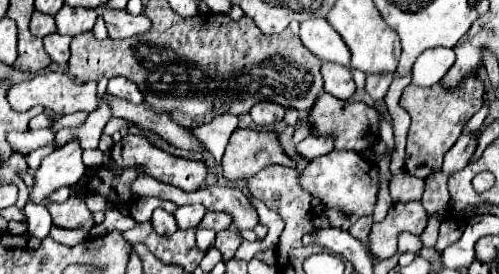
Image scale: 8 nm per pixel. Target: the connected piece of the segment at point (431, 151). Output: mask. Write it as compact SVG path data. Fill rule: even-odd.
M475 76L465 78L455 90L445 90L441 84L429 88L409 84L403 90L399 104L411 116L411 128L407 136L407 164L413 170L425 172L425 176L441 170L443 154L457 142L463 124L483 106L483 92L483 82Z

